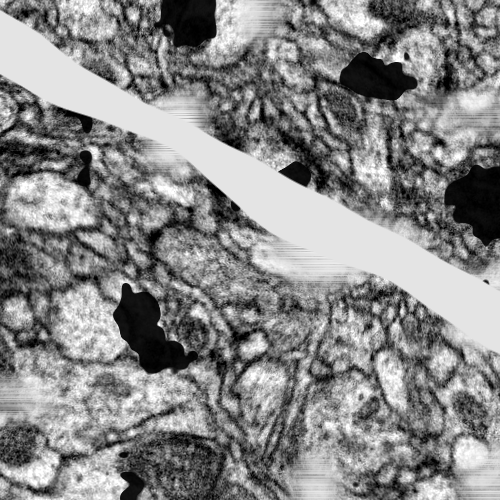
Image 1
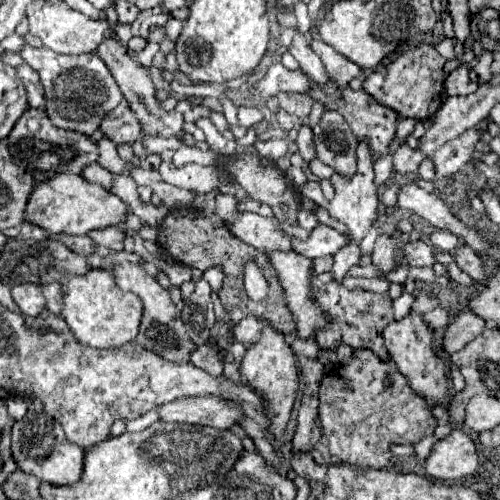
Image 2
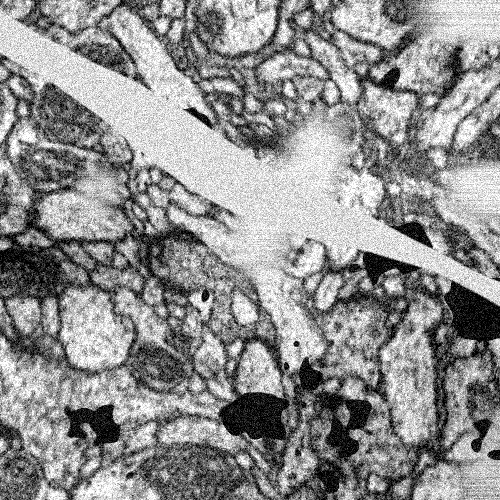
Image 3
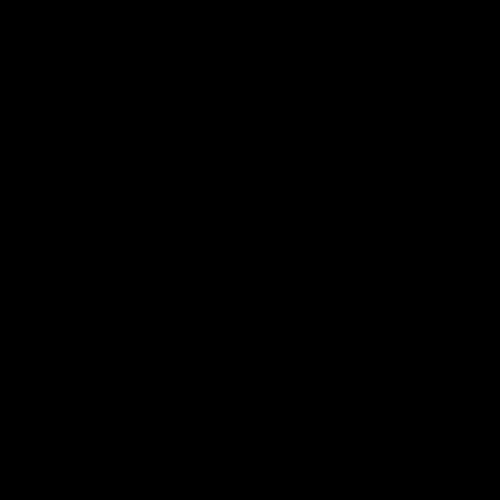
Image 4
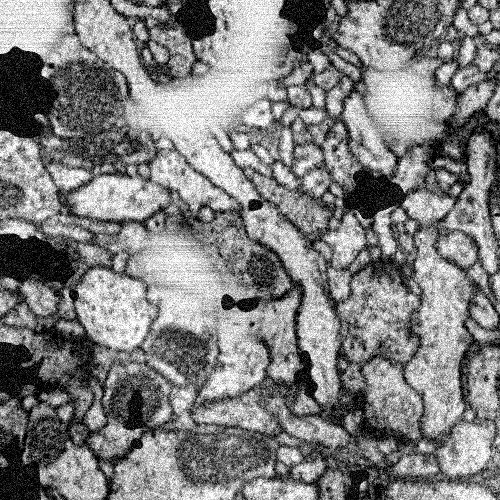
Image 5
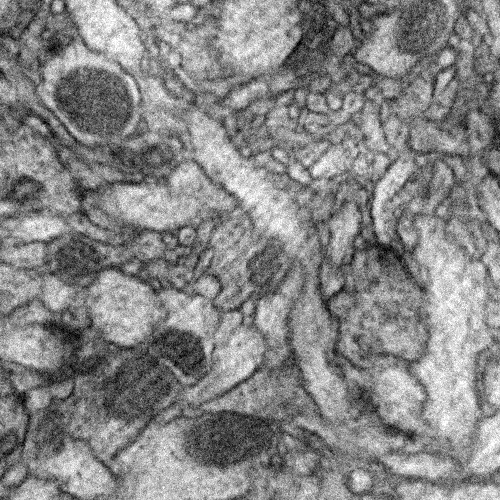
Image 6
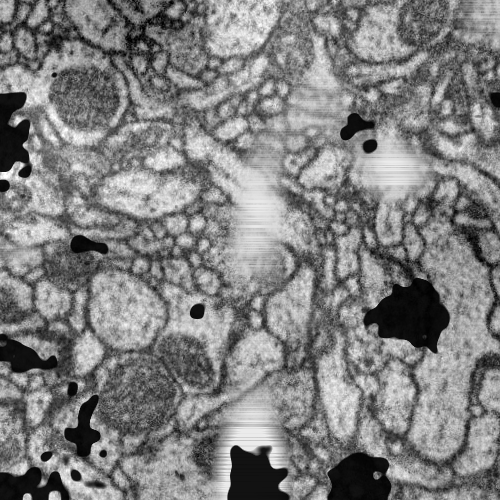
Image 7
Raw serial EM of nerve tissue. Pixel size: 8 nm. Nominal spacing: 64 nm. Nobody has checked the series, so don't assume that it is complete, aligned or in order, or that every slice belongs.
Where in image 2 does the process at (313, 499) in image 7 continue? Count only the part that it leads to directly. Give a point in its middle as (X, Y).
(256, 497)

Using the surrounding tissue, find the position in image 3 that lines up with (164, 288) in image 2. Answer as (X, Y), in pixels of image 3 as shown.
(151, 312)

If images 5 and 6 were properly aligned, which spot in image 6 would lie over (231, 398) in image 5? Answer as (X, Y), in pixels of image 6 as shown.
(226, 388)

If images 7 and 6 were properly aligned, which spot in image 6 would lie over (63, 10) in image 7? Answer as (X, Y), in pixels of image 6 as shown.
(67, 16)

